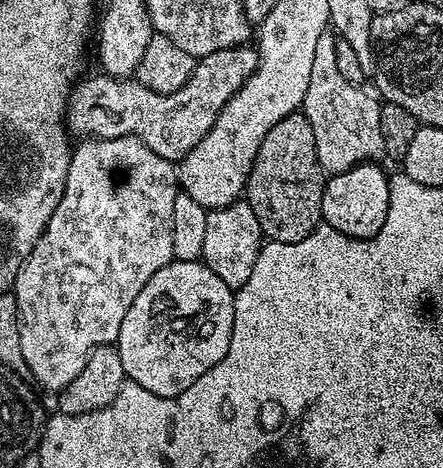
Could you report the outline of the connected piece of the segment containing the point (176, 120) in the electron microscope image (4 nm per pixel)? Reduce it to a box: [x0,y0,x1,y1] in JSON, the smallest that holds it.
[66,45,260,161]

